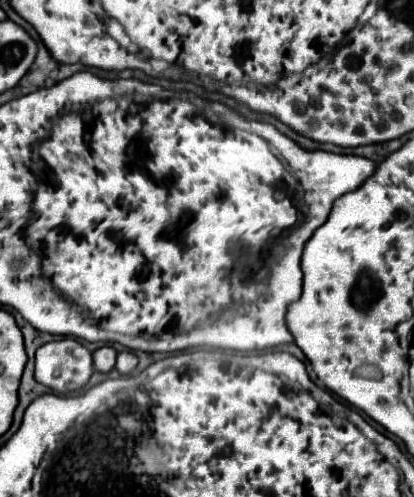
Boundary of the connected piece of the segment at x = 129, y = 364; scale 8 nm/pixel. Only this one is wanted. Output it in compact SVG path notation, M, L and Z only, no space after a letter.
M123 350L123 352L117 356L115 368L117 368L121 374L129 374L135 366L137 366L137 358L135 358L135 354L131 354L129 350Z

